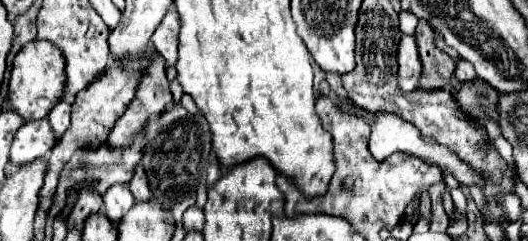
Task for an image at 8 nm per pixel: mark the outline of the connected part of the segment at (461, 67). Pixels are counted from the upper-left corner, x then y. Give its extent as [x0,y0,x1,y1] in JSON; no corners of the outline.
[455,57,477,81]

